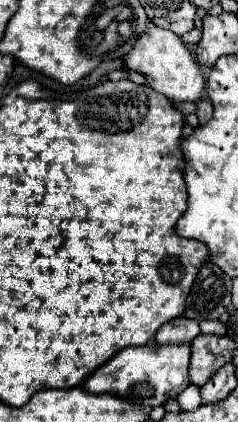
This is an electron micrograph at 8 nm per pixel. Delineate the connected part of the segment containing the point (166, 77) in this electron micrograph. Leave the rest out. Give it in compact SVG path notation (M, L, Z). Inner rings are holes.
M149 25L145 33L137 39L133 51L125 57L125 63L129 69L141 73L147 79L147 85L151 85L157 93L165 95L175 103L183 103L183 101L197 103L203 97L205 79L203 79L201 67L195 63L193 55L181 41L181 37L173 35L173 31ZM149 77L151 77L151 83L149 83Z

